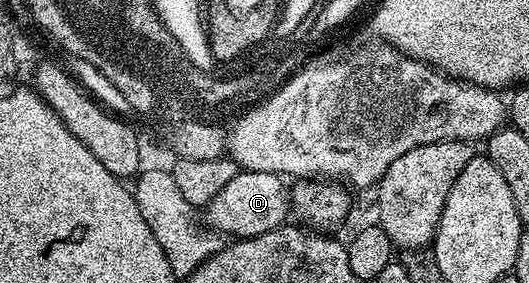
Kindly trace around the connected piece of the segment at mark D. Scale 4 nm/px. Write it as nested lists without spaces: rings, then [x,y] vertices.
[[[240,169],[239,174],[233,176],[233,180],[229,180],[229,184],[225,184],[225,188],[221,188],[221,192],[217,192],[217,196],[213,196],[211,203],[206,206],[205,214],[208,218],[206,221],[220,235],[232,234],[230,237],[235,240],[261,236],[261,232],[269,232],[273,228],[284,225],[288,221],[289,186],[286,186],[283,182],[286,181],[273,172],[253,172],[252,170]]]

